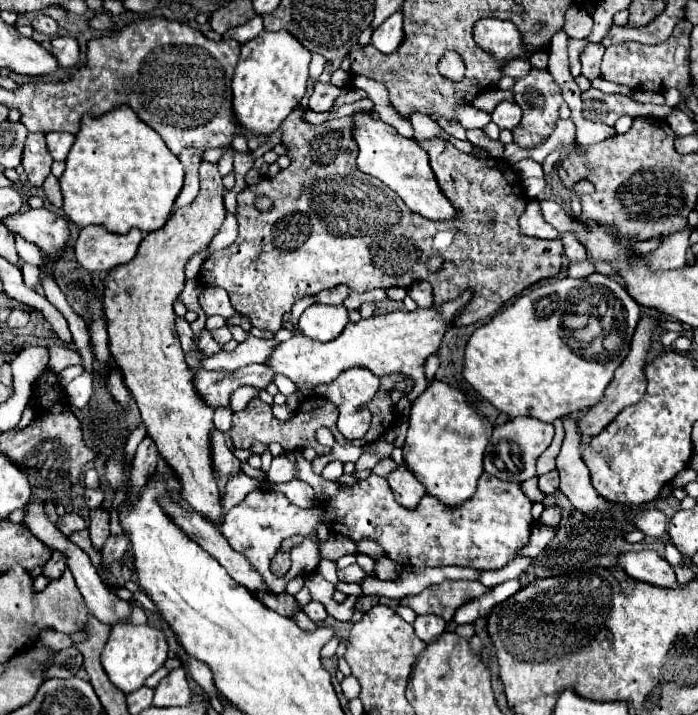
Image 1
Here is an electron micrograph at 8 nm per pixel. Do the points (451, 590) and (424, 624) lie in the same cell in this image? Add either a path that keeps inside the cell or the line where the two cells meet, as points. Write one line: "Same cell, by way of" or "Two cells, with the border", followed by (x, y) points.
Two cells, with the border (417, 615), (433, 614), (434, 616), (442, 617), (446, 622)

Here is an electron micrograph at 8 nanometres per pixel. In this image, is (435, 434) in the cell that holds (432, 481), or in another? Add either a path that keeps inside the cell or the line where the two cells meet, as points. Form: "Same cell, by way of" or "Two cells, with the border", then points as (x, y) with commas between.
Same cell, by way of (433, 477)

